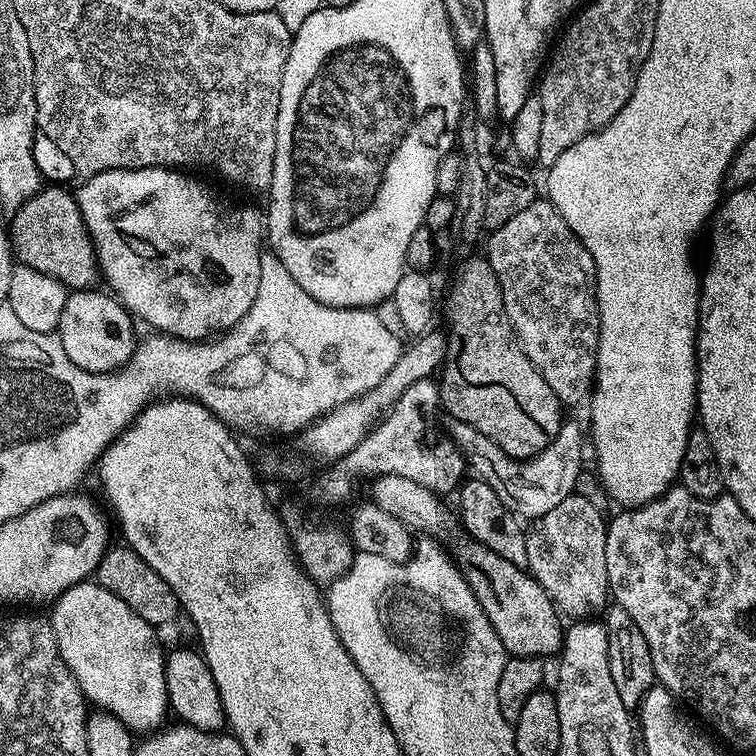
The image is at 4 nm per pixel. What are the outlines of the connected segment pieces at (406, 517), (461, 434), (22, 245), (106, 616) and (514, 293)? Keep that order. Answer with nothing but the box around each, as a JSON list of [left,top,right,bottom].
[[374,476,566,658],[450,420,586,518],[10,187,98,290],[50,582,170,734],[486,198,600,405]]

